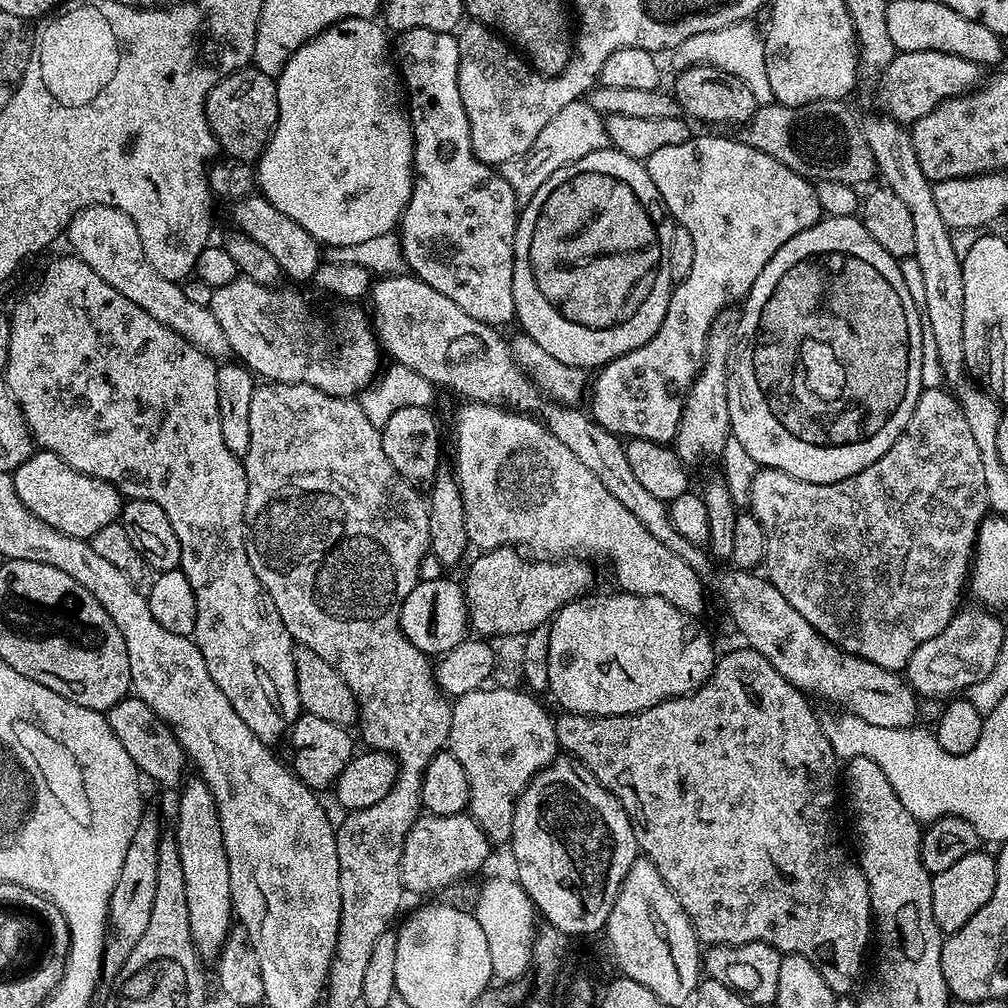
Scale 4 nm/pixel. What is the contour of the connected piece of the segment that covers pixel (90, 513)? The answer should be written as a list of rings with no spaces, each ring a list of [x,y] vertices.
[[[33,451],[26,462],[14,469],[11,477],[14,490],[18,490],[18,498],[22,498],[24,505],[35,516],[42,518],[46,526],[54,526],[54,530],[62,530],[62,534],[91,541],[92,536],[102,530],[102,526],[110,526],[119,521],[122,507],[119,490],[110,482],[74,470],[62,462],[58,454]]]

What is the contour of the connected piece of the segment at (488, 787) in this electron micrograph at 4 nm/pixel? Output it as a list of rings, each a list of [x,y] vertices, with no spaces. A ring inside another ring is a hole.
[[[481,686],[455,697],[446,748],[466,770],[470,782],[467,811],[496,845],[511,841],[512,819],[522,790],[556,759],[558,745],[553,717],[548,717],[535,695],[492,687]]]

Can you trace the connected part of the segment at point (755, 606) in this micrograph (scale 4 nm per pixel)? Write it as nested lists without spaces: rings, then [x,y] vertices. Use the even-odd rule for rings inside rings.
[[[735,566],[729,569],[716,580],[729,618],[744,635],[743,643],[758,650],[758,654],[762,654],[786,682],[805,694],[833,700],[844,707],[841,709],[874,726],[910,728],[917,723],[918,696],[901,673],[874,666],[874,662],[852,656],[830,643],[818,629],[806,622],[806,618],[802,618],[802,614],[798,614],[798,610],[794,610],[794,606],[790,606],[790,602],[786,602],[786,598],[782,598],[782,594],[778,594],[767,575]]]

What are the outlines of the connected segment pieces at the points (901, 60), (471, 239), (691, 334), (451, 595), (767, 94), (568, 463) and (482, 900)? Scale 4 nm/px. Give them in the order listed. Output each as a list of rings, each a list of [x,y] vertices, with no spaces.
[[[908,51],[897,53],[890,66],[879,73],[880,104],[891,119],[905,126],[911,126],[940,103],[964,96],[981,83],[981,67],[969,59],[942,51]]]
[[[410,30],[399,37],[400,45],[395,45],[394,60],[398,65],[403,91],[406,93],[406,108],[410,113],[412,122],[412,142],[416,145],[412,155],[412,193],[410,202],[404,207],[404,212],[400,215],[398,225],[398,239],[400,241],[400,253],[404,256],[404,263],[407,271],[413,276],[417,276],[422,282],[434,286],[438,294],[446,294],[470,318],[478,318],[478,322],[501,326],[500,324],[513,323],[516,311],[514,310],[514,238],[516,237],[516,221],[518,219],[518,201],[510,182],[491,164],[483,164],[474,154],[472,143],[470,142],[470,122],[466,118],[466,106],[462,106],[462,94],[458,94],[458,42],[456,36],[450,32],[439,32],[438,30]]]
[[[693,135],[686,142],[678,142],[678,146],[662,146],[662,150],[654,150],[654,154],[650,154],[647,158],[646,167],[650,174],[650,182],[654,182],[654,186],[658,186],[658,194],[664,205],[668,207],[669,216],[679,227],[690,230],[690,238],[694,238],[694,266],[690,266],[690,274],[686,274],[686,278],[673,287],[672,297],[666,306],[666,318],[662,318],[662,326],[658,326],[654,338],[650,338],[650,342],[630,350],[624,356],[618,357],[617,360],[609,360],[603,368],[595,373],[590,384],[590,400],[592,396],[590,415],[592,419],[596,420],[606,430],[610,430],[615,436],[671,445],[676,438],[676,431],[680,425],[688,392],[692,388],[692,383],[696,381],[701,366],[704,365],[706,338],[714,318],[718,318],[718,314],[725,311],[729,306],[735,305],[732,304],[735,300],[736,303],[743,301],[744,297],[748,295],[748,291],[754,286],[758,274],[762,274],[766,262],[770,262],[770,258],[774,258],[776,251],[786,242],[790,242],[790,238],[794,238],[794,234],[814,226],[822,218],[822,209],[818,202],[818,194],[813,181],[806,179],[805,176],[800,176],[794,170],[790,170],[782,162],[770,158],[770,154],[762,154],[762,150],[754,150],[740,138],[731,140],[728,136]]]
[[[421,579],[414,590],[406,594],[406,602],[402,602],[400,629],[411,644],[418,646],[418,650],[430,658],[439,658],[445,652],[454,650],[454,646],[461,644],[470,632],[468,600],[464,596],[463,587],[452,580]]]
[[[751,19],[739,20],[718,30],[706,30],[706,34],[694,34],[686,38],[686,42],[678,42],[678,46],[670,52],[673,73],[685,72],[698,64],[709,64],[726,74],[734,74],[734,78],[742,78],[742,82],[750,86],[750,94],[754,94],[757,105],[773,103],[770,77],[766,74],[764,37],[761,29],[756,29],[752,23]]]
[[[468,402],[463,406],[465,408],[456,416],[456,464],[454,463],[454,471],[464,503],[468,542],[473,549],[487,550],[489,548],[519,546],[521,549],[529,548],[532,551],[529,553],[536,558],[566,558],[571,554],[577,554],[582,558],[593,558],[592,556],[594,556],[598,560],[609,560],[612,563],[612,572],[616,575],[617,582],[620,583],[617,584],[619,591],[633,592],[635,596],[666,598],[666,602],[678,606],[678,610],[682,610],[687,616],[700,618],[704,612],[705,581],[702,577],[690,566],[686,566],[686,562],[682,562],[682,558],[678,558],[678,554],[666,550],[666,546],[662,546],[662,542],[658,542],[658,538],[654,538],[654,534],[650,534],[650,530],[646,530],[646,526],[642,526],[642,522],[638,522],[638,518],[634,518],[634,514],[630,514],[630,510],[626,510],[626,506],[622,506],[622,502],[618,502],[618,498],[614,498],[610,494],[610,490],[606,490],[606,486],[602,486],[602,482],[598,482],[598,478],[594,478],[592,471],[588,467],[582,466],[582,462],[578,462],[577,456],[567,446],[562,446],[562,442],[558,442],[558,438],[554,438],[554,434],[550,434],[548,427],[531,415],[521,414],[495,404]]]
[[[488,880],[476,900],[474,915],[486,930],[486,942],[490,942],[492,975],[500,982],[516,982],[532,963],[532,944],[538,927],[538,913],[519,880]]]

